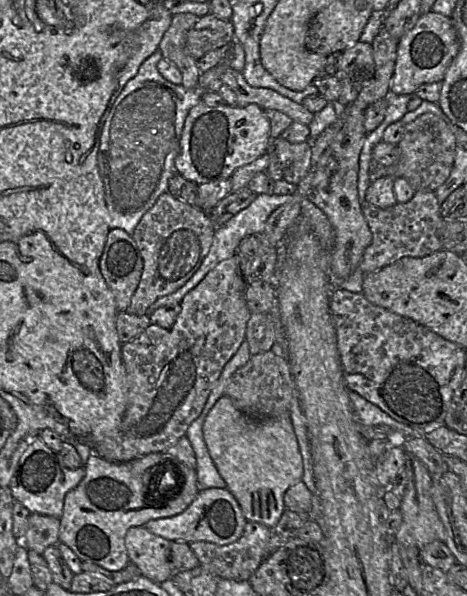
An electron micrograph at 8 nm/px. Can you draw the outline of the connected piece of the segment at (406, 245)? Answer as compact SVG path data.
M416 191L406 203L397 202L389 208L370 203L361 204L362 212L372 232L372 242L363 254L358 270L363 273L377 271L403 257L424 257L442 250L437 236L440 205L434 192Z

